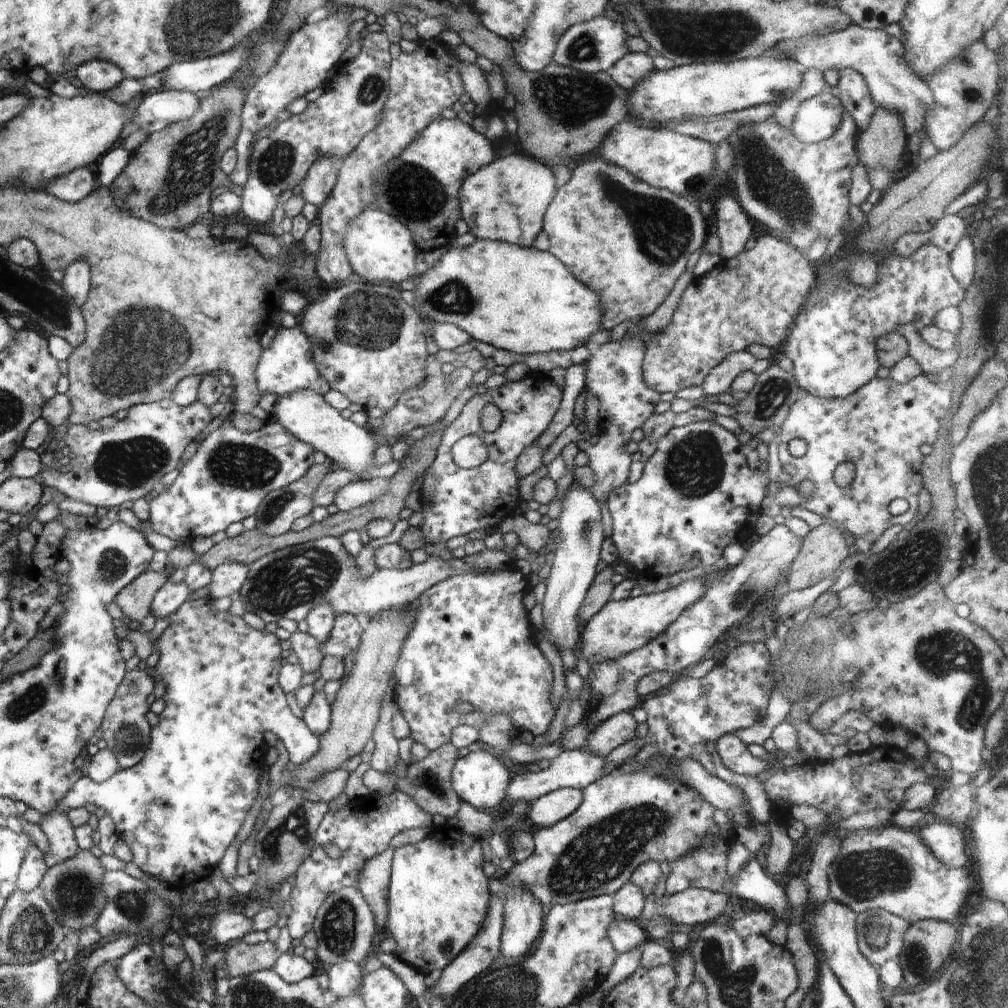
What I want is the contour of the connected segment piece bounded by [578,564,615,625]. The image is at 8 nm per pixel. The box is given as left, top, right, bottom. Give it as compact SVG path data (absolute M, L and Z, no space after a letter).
M608 564L602 572L598 572L594 576L594 582L588 588L586 598L584 598L584 602L582 602L580 610L578 610L578 617L582 625L587 623L592 616L598 614L604 608L604 604L611 600L610 596L612 596L612 590L614 590L615 586L610 578L614 574L612 565Z

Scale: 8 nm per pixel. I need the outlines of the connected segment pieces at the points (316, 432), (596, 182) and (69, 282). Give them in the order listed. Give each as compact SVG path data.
M296 390L292 394L286 394L286 396L280 396L275 404L273 411L271 412L272 420L278 422L280 426L288 429L298 440L310 444L314 450L322 452L326 456L327 460L335 465L335 467L350 470L354 474L358 474L362 481L372 480L372 478L391 478L398 470L400 470L400 462L395 460L394 462L388 462L383 466L376 464L376 449L378 442L371 428L360 428L356 426L352 419L344 419L340 415L340 411L336 408L332 408L324 396L314 392L314 390Z
M588 158L571 172L568 182L557 188L544 215L543 231L550 240L549 251L566 266L568 272L596 292L602 304L601 330L612 329L614 304L642 308L639 319L650 316L670 294L680 274L687 270L690 254L703 248L706 217L690 200L666 189L657 189L634 178L624 168L604 158Z
M86 260L71 261L64 270L64 278L60 282L66 291L66 296L76 302L79 309L86 304L90 292L90 266Z

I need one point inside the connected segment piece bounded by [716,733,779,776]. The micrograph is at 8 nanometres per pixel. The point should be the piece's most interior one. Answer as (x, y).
(733, 752)

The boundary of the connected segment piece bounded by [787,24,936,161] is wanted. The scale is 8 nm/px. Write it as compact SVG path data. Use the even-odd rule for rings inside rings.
M852 24L840 32L807 39L808 42L792 48L791 53L787 55L799 64L800 72L803 73L808 68L841 71L846 67L860 72L870 88L870 96L876 106L892 110L902 118L907 136L907 150L910 158L918 161L918 150L922 141L919 133L925 129L925 120L928 118L928 112L934 108L936 98L932 96L932 90L925 81L910 70L904 58L903 42L884 30L860 28Z

